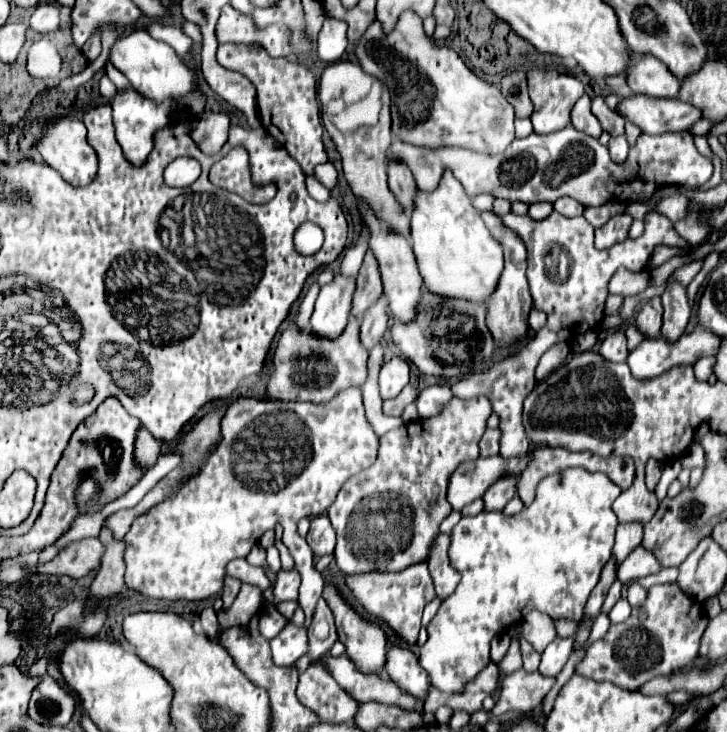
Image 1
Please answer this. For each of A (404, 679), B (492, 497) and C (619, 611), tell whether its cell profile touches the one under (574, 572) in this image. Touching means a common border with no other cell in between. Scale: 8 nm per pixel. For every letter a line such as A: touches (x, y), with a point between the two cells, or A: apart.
A: touches (425, 670)
B: touches (492, 510)
C: apart

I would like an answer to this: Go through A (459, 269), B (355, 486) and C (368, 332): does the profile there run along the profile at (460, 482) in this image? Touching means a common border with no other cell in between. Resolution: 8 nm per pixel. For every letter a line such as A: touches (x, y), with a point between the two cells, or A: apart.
A: apart
B: touches (451, 475)
C: apart

